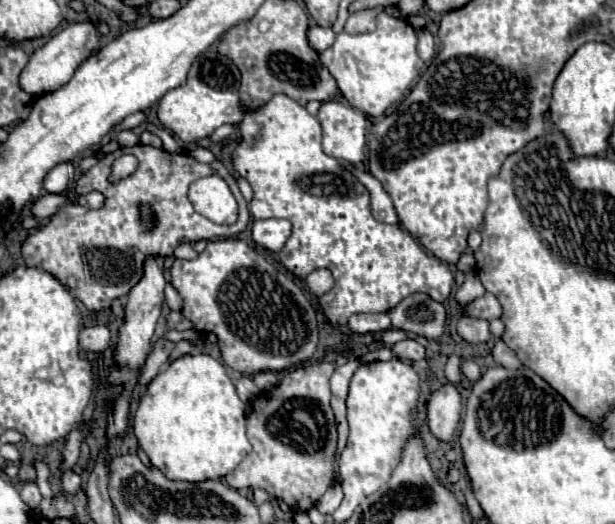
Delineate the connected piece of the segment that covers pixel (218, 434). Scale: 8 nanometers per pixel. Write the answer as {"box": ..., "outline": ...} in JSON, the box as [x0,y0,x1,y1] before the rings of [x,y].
{"box":[133,354,251,482],"outline":[[[189,354],[171,362],[165,372],[151,380],[135,412],[133,430],[151,464],[159,468],[169,480],[203,482],[227,476],[251,450],[251,444],[245,436],[245,414],[247,406],[239,400],[225,366],[207,354]]]}

